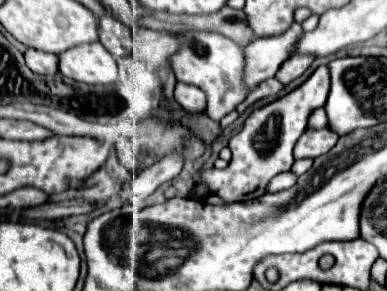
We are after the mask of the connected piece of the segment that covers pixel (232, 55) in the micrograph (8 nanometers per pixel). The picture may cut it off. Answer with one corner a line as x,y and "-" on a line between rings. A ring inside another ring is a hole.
184,32
180,34
180,38
182,48
170,58
172,70
180,82
194,84
206,92
208,96
206,114
212,120
220,122
250,92
248,88
244,88
244,48
216,32

